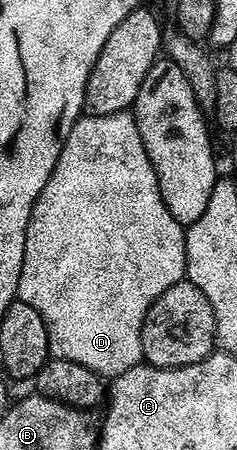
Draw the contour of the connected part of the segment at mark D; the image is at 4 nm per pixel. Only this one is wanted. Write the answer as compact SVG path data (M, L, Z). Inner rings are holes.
M132 111L111 114L110 116L86 115L78 120L71 130L67 142L63 146L63 154L43 190L39 194L39 202L35 202L35 210L31 214L31 222L27 226L27 246L23 258L23 274L19 278L17 300L31 306L31 310L39 310L49 335L49 354L52 359L79 362L79 366L87 366L87 370L95 370L95 374L106 378L116 378L127 374L127 370L137 367L144 361L143 338L144 322L153 304L171 286L182 283L185 275L185 233L175 218L171 218L171 210L163 202L163 194L159 190L159 178L155 174L155 166L151 166L151 158L143 146L143 138L139 134L136 115Z

